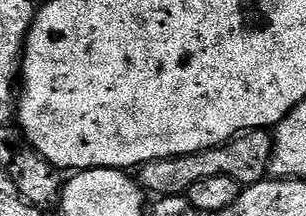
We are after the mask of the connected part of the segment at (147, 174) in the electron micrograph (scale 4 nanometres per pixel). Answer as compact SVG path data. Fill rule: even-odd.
M252 130L236 136L229 142L214 146L212 150L202 150L196 154L186 154L180 158L158 158L156 162L146 162L138 167L139 182L151 194L159 198L175 198L186 195L189 188L198 182L211 178L228 178L239 183L240 187L252 186L254 182L264 181L271 164L271 144L273 138L263 130Z

